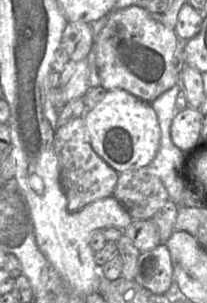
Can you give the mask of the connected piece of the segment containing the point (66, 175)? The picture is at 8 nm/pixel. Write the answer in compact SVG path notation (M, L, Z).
M84 117L71 120L56 129L54 150L59 165L59 182L67 198L69 212L78 212L86 205L112 195L119 173L91 147Z

